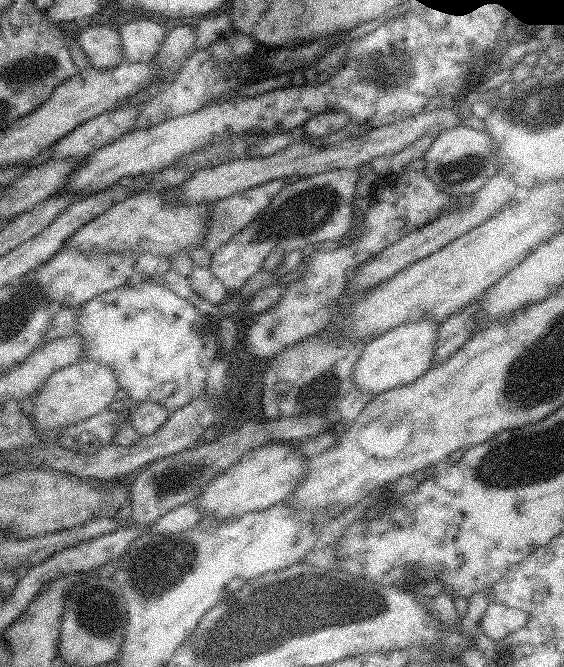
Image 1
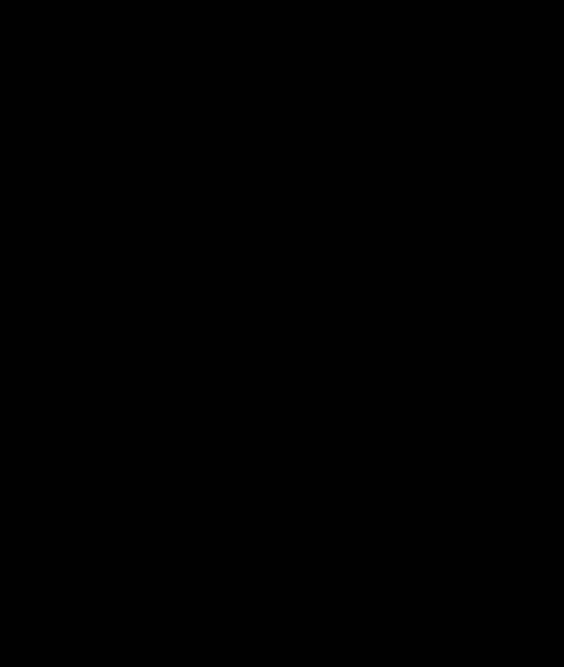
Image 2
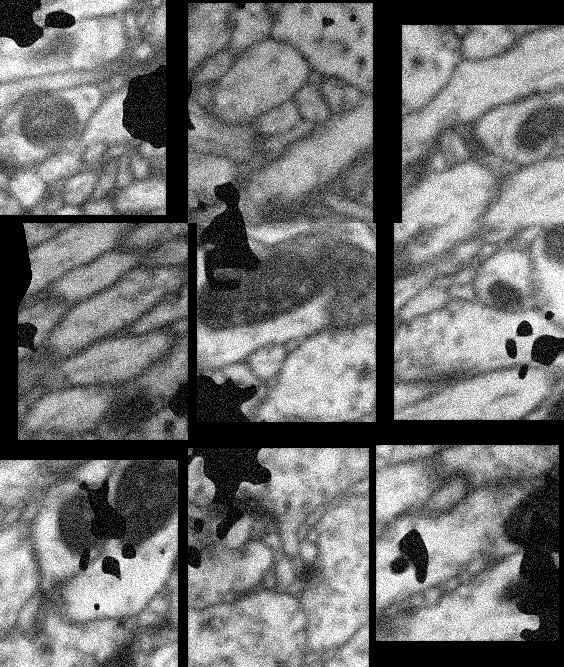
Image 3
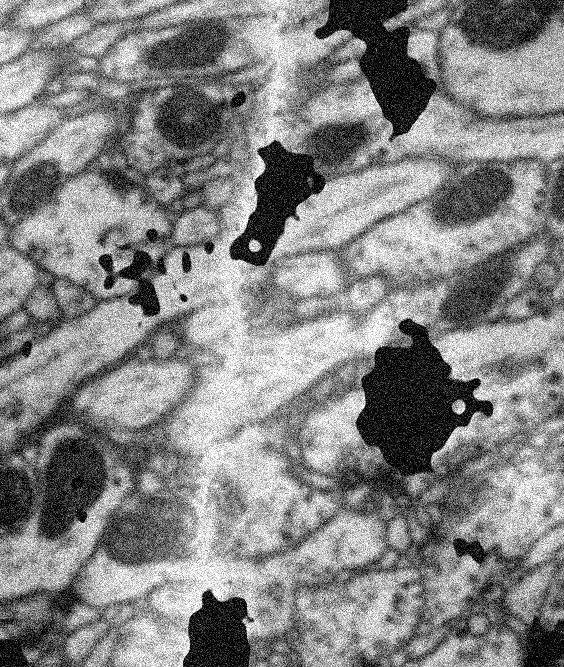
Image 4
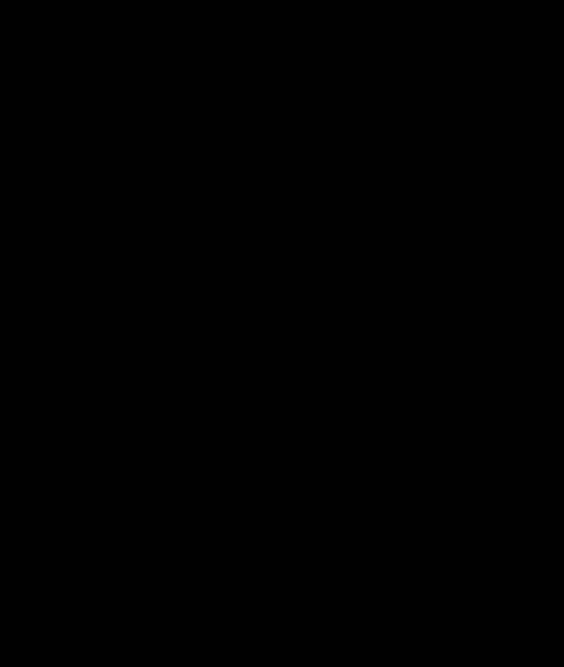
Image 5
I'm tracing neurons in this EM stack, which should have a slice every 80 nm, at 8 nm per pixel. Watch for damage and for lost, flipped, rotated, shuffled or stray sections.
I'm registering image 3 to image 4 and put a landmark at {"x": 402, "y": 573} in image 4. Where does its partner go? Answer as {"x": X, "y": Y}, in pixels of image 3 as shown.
{"x": 286, "y": 602}

